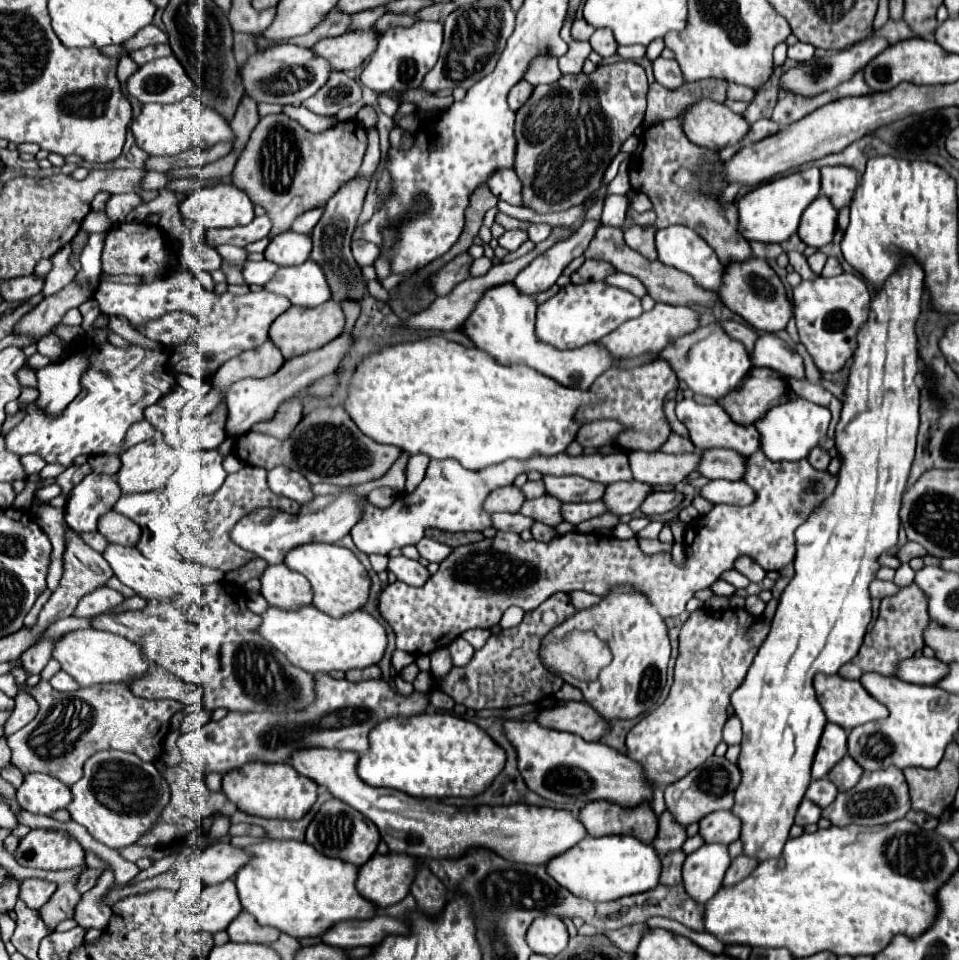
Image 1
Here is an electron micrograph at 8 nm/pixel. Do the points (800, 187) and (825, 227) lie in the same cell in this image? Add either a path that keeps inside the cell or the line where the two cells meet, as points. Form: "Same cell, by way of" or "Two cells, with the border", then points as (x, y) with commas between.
Two cells, with the border (797, 234), (803, 211), (821, 193)

